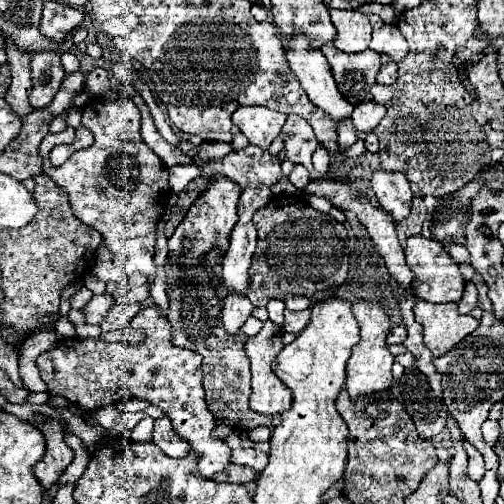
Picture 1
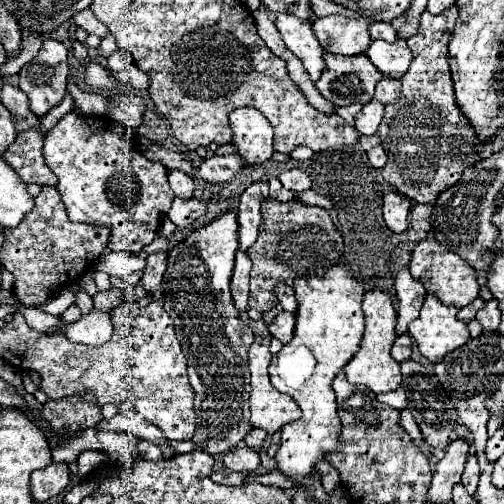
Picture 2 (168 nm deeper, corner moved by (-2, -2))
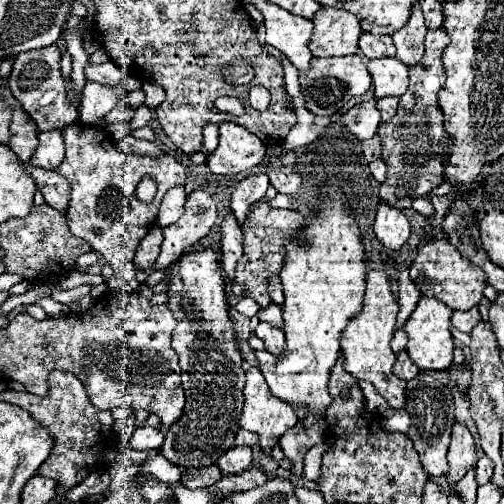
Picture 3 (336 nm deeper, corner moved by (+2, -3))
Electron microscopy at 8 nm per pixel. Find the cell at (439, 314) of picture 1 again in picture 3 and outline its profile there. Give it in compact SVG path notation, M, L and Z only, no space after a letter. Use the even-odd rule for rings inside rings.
M426 295L420 297L418 307L414 309L414 313L410 315L410 319L404 325L404 331L408 335L406 351L416 367L420 367L424 371L430 371L430 369L442 371L442 369L450 367L452 351L454 351L454 341L450 335L450 317L452 317L452 311L444 303L440 303L438 299L426 297Z

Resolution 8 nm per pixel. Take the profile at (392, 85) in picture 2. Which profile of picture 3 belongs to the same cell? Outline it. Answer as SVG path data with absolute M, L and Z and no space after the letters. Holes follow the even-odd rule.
M380 99L378 101L378 109L382 113L382 123L386 123L388 119L392 119L396 115L398 109L398 99Z

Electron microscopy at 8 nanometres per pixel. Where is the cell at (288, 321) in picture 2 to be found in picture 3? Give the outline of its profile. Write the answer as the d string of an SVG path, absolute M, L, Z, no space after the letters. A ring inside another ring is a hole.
M260 323L256 329L256 335L264 341L266 351L270 351L272 355L282 355L286 351L286 339L284 339L284 331L276 329L268 323Z

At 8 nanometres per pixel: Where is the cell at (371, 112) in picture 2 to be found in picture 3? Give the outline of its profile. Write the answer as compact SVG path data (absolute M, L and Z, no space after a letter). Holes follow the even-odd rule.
M362 101L348 109L348 113L342 117L344 125L350 133L354 133L358 139L372 139L378 125L380 125L380 111L376 109L376 101Z

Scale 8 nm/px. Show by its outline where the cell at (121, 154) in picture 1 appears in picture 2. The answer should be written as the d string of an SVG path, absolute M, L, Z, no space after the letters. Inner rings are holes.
M68 112L44 138L44 160L48 168L58 176L58 192L62 194L68 218L72 222L96 224L110 228L110 250L122 250L128 254L142 252L148 246L166 218L174 192L168 184L168 172L160 162L148 160L140 150L134 138L126 138L128 126L112 122L108 118L90 118L76 112Z

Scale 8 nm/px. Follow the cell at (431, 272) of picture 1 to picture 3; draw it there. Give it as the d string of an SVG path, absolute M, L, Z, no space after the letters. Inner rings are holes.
M434 239L420 245L416 259L410 265L410 275L416 287L420 287L422 295L442 301L452 311L468 311L470 307L478 305L484 297L484 287L488 285L486 273L462 257L460 251L448 243L448 239Z

